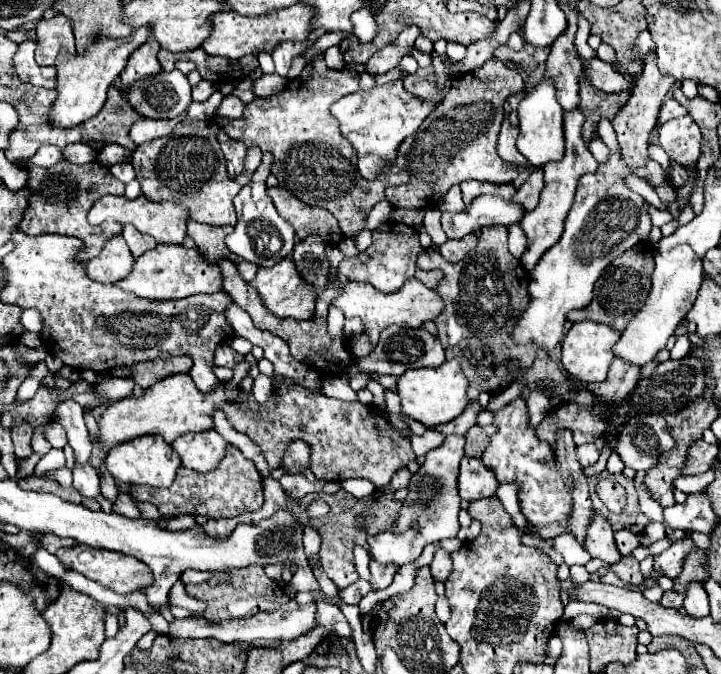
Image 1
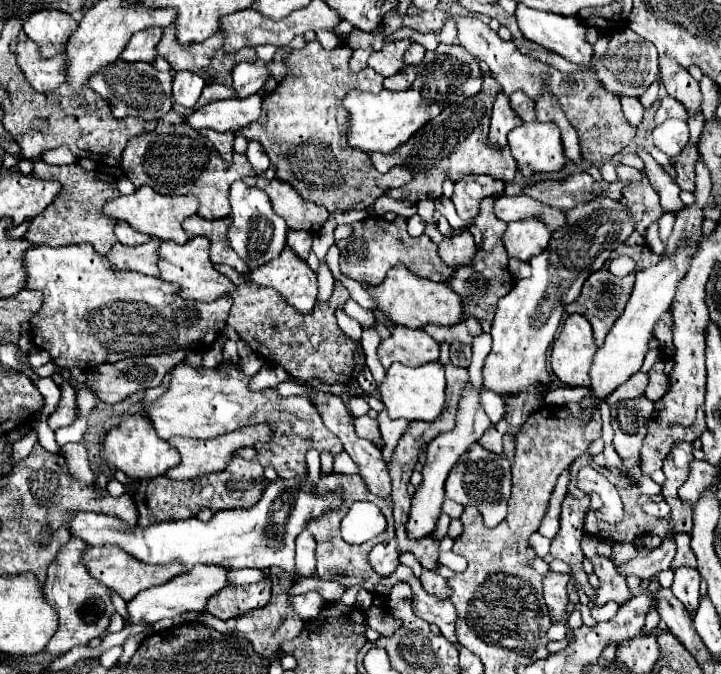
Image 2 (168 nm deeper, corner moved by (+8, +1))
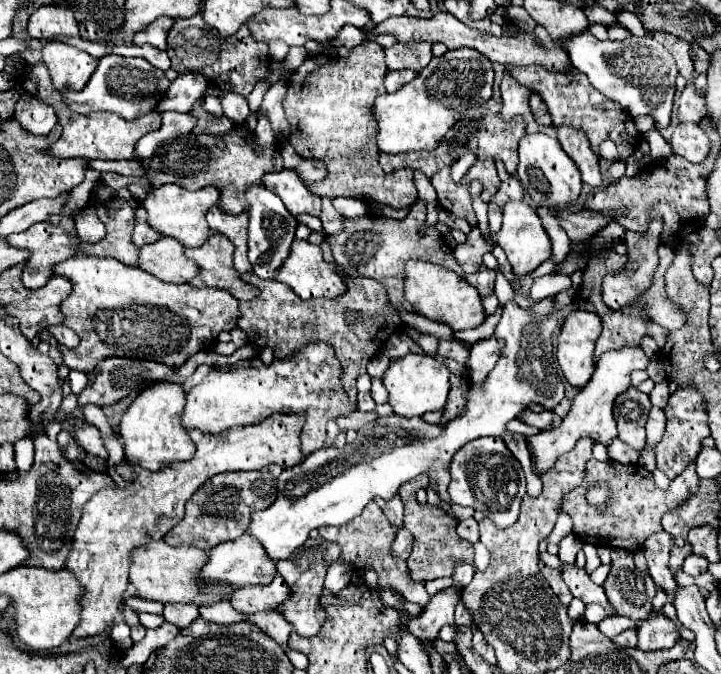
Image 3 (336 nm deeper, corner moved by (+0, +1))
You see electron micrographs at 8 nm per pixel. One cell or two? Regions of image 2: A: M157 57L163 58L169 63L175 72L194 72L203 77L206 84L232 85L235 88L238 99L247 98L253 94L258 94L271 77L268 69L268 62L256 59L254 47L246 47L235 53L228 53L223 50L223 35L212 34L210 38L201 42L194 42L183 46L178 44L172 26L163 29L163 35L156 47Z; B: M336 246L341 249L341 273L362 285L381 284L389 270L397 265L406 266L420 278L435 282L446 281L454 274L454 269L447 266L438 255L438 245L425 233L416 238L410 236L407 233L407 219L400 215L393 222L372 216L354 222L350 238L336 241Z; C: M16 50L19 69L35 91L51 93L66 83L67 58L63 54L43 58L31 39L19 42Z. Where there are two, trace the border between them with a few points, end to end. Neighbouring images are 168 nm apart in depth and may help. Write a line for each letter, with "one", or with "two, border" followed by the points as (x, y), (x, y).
A: two, border (255, 58), (253, 61), (239, 61), (232, 68), (232, 84)
B: one
C: one

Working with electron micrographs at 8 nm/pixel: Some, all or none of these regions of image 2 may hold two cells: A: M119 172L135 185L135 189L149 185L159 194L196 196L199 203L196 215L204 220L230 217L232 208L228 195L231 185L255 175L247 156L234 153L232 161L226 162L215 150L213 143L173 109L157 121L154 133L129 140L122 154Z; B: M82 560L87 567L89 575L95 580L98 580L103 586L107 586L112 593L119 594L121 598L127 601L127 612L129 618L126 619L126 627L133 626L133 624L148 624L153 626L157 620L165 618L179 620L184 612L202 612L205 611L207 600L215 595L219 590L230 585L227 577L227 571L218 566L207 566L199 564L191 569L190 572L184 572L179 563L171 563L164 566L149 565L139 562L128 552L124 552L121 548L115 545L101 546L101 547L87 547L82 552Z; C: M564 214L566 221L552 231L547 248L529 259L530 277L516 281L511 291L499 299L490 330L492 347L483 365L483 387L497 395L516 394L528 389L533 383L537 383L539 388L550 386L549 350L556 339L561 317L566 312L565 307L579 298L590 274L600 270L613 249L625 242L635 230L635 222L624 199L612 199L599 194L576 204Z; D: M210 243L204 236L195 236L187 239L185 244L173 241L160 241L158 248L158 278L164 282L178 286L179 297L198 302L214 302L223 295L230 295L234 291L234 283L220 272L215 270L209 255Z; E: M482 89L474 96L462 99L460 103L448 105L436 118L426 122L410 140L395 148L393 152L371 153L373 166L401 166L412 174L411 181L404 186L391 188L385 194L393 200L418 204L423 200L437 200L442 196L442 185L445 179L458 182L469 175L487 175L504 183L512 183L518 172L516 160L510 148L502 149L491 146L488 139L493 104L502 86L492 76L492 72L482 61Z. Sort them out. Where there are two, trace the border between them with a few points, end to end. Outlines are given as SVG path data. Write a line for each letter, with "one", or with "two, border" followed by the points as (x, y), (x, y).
A: one
B: two, border (184, 572), (174, 575), (159, 585), (139, 591), (127, 601)
C: one
D: one
E: one

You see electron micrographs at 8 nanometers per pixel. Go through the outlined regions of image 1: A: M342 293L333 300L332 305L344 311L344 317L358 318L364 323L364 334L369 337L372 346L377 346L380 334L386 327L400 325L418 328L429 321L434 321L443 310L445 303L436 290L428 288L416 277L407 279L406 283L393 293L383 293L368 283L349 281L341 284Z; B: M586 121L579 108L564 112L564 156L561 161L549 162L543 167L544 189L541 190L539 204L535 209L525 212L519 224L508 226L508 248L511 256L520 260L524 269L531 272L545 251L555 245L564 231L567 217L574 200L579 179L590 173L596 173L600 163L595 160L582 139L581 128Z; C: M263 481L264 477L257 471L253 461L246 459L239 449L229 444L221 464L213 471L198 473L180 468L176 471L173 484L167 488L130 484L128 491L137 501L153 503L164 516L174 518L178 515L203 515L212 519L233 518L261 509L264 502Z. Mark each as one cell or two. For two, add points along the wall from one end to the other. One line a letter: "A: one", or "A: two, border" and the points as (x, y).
A: one
B: two, border (519, 224), (518, 227), (526, 239), (526, 246), (520, 259)
C: one

